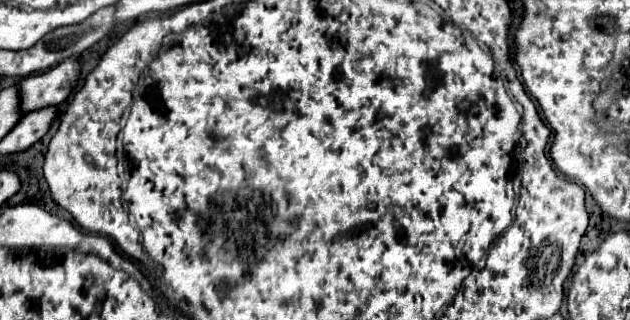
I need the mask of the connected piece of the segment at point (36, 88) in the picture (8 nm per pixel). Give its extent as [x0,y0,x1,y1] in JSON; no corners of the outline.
[19,57,79,113]

